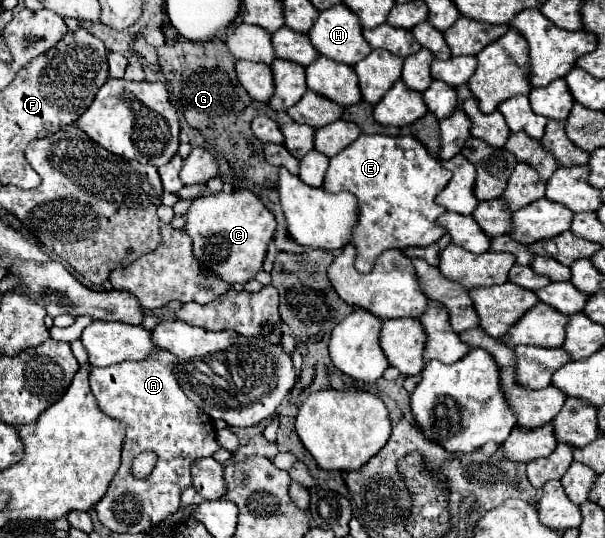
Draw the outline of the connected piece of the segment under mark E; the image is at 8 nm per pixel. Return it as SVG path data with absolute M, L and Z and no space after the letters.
M362 133L330 159L322 187L330 193L350 191L358 199L358 221L350 241L356 247L354 267L358 273L368 273L374 259L386 249L428 247L446 233L442 227L436 227L438 215L446 209L436 205L434 197L446 187L450 177L450 171L442 169L440 161L430 157L414 137Z

